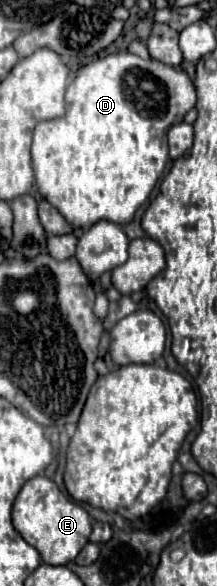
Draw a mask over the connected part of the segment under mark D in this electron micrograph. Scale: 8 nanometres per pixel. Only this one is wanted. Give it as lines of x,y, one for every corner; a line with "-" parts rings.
118,52
118,54
108,54
104,58
98,58
94,62
90,62
88,66
80,68
76,78
72,80
72,84
66,90
66,114
54,120
46,120
36,124
34,128
34,142
32,142
32,168
36,174
36,184
38,184
38,192
76,228
90,228
92,224
96,224
98,220
110,220
116,224
128,224
132,222
136,210
148,200
156,180
162,176
166,162
168,162
168,144
166,144
166,132
170,130
170,126
180,124
184,120
184,114
196,106
196,86
194,80
180,68
174,66
166,66
158,60
142,60
140,56
134,56
130,52

